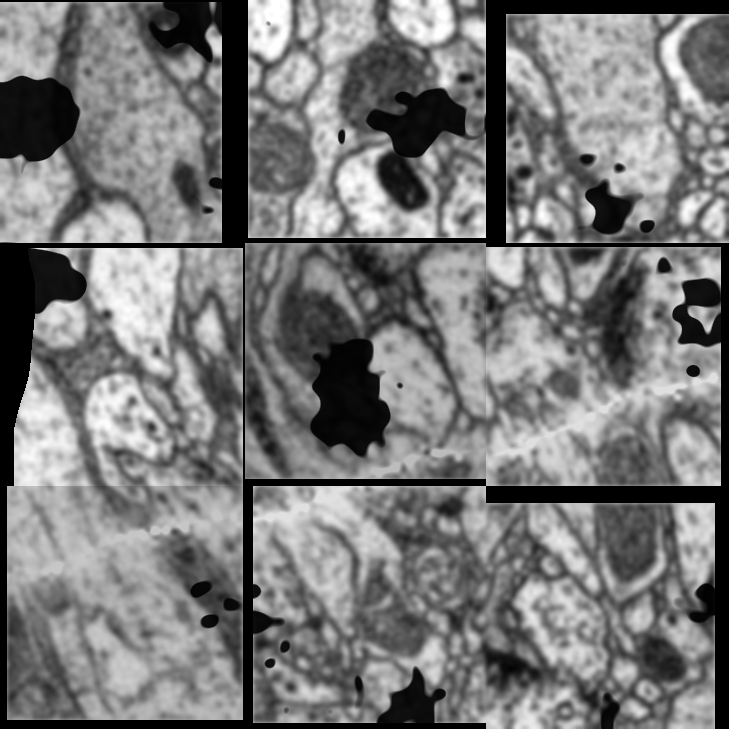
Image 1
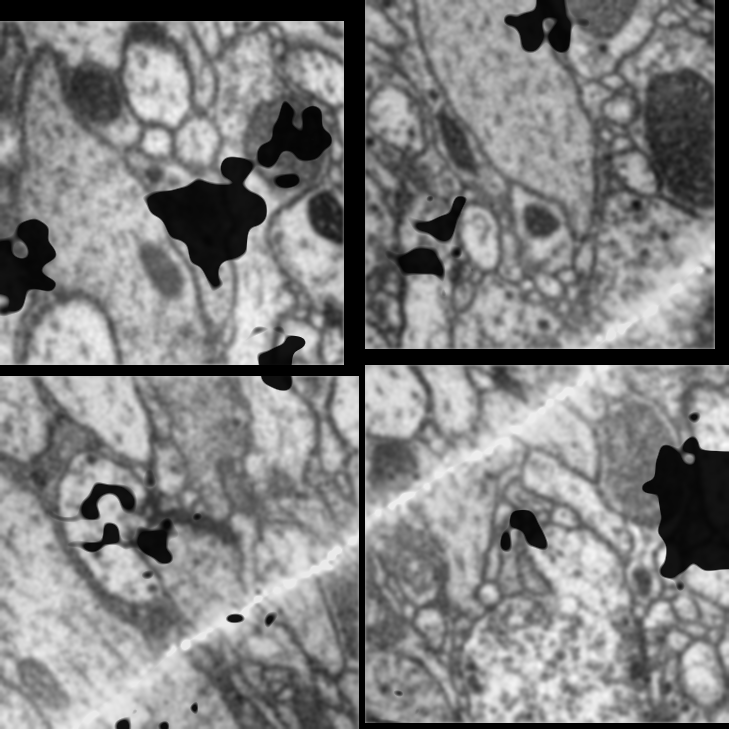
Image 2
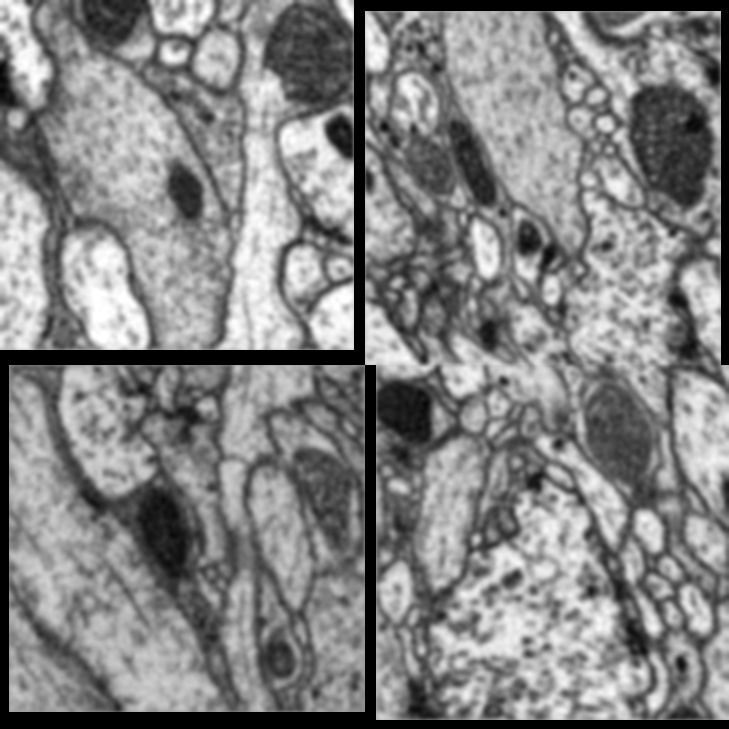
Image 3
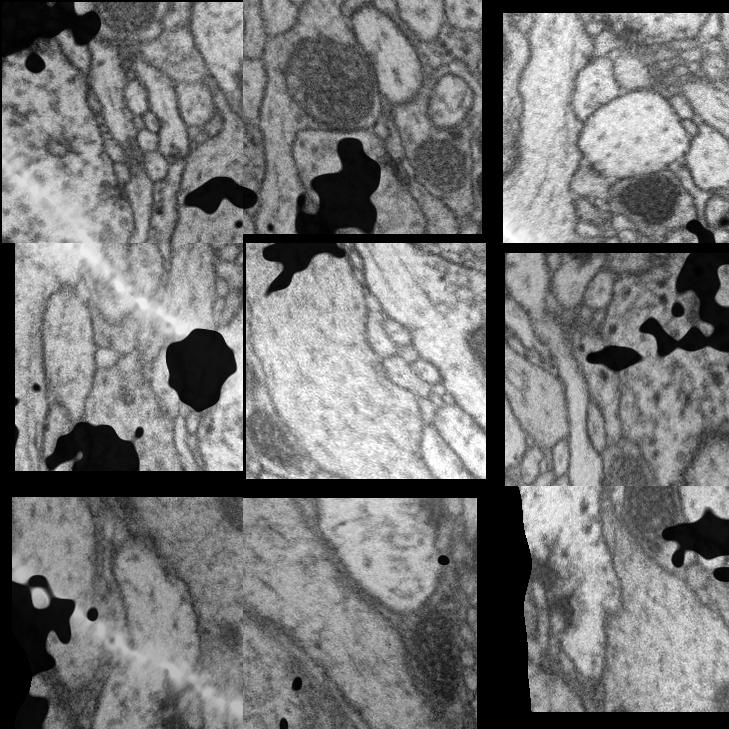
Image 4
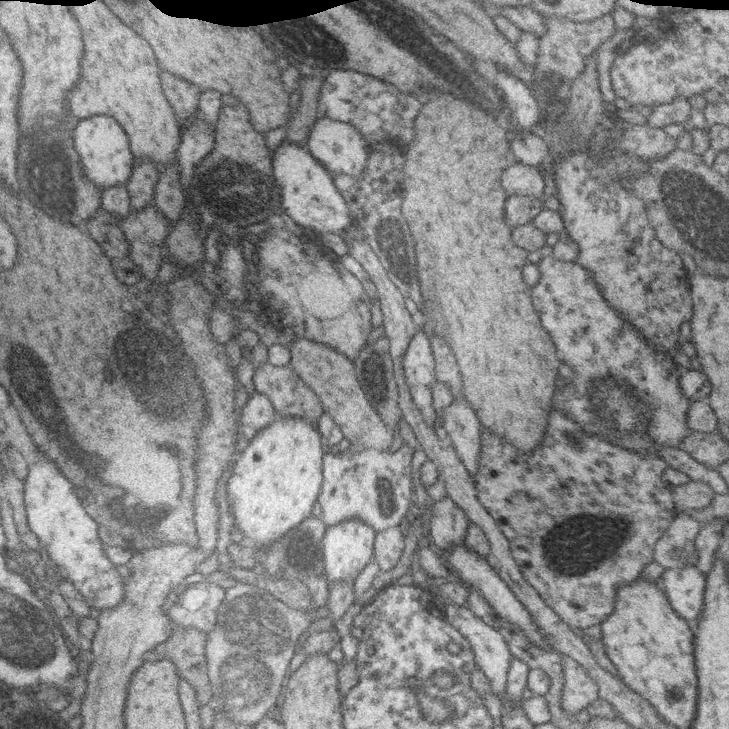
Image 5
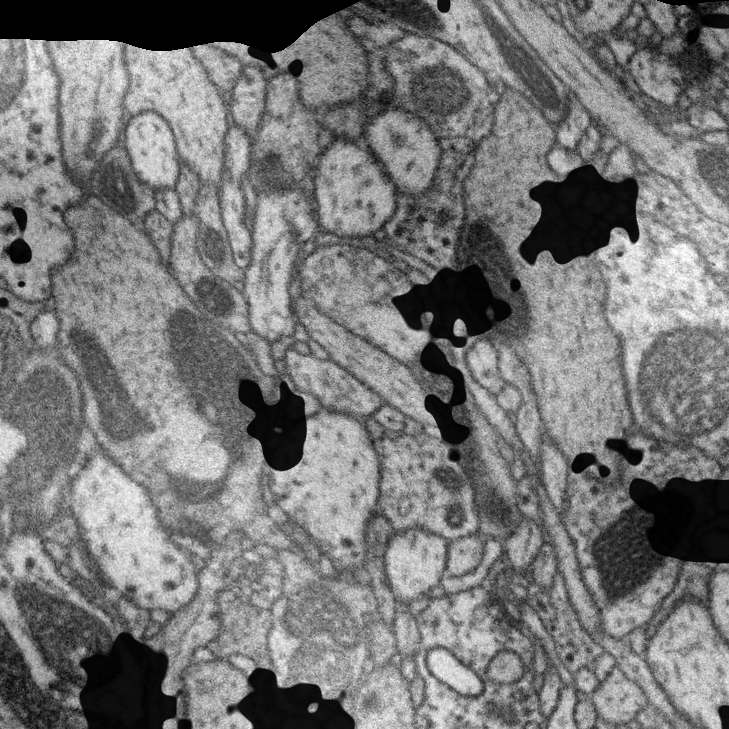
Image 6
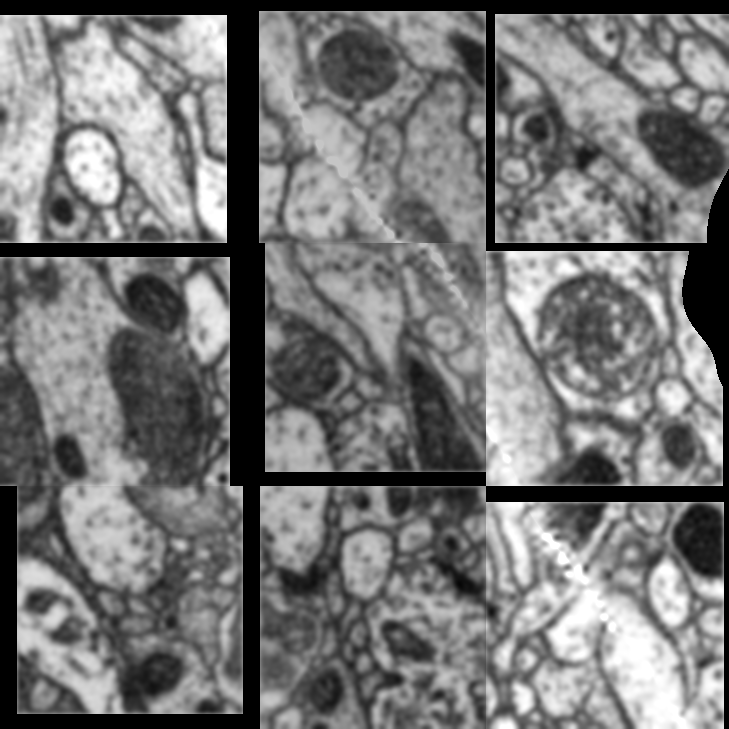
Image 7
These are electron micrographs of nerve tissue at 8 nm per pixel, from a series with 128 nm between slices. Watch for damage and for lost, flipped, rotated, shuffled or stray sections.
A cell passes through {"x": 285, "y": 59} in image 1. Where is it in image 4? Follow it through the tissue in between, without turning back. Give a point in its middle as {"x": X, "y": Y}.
{"x": 243, "y": 85}

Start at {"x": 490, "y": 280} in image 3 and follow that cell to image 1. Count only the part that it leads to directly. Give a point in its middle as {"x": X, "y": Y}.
{"x": 503, "y": 255}

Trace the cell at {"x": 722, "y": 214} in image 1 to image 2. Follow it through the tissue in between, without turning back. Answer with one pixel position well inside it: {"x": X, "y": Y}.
{"x": 633, "y": 170}

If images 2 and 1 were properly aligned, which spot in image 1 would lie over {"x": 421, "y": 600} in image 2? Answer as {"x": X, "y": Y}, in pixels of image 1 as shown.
{"x": 431, "y": 608}

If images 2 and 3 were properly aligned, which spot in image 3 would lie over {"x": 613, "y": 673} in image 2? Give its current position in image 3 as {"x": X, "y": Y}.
{"x": 605, "y": 640}

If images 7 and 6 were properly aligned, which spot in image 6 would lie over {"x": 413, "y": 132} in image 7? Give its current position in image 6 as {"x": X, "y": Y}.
{"x": 491, "y": 160}

